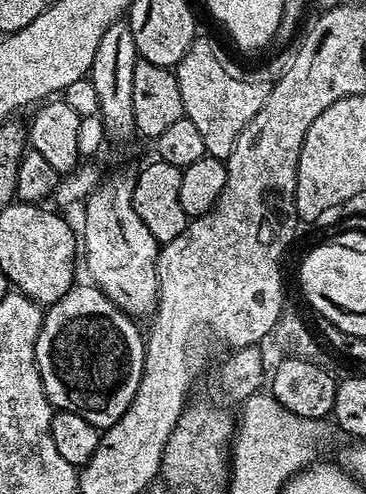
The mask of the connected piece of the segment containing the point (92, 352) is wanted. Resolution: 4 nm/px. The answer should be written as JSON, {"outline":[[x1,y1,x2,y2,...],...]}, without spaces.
{"outline":[[92,283,74,286,59,302,48,305,37,335,35,358,45,395,54,409,71,414,79,414,89,424,104,430,119,422,139,390,145,365,146,337,136,328,134,317,121,311,101,293,101,289]]}

